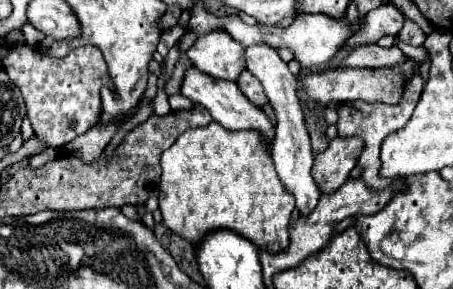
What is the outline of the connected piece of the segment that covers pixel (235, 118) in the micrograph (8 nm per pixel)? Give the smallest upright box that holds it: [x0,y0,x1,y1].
[181,67,275,147]

